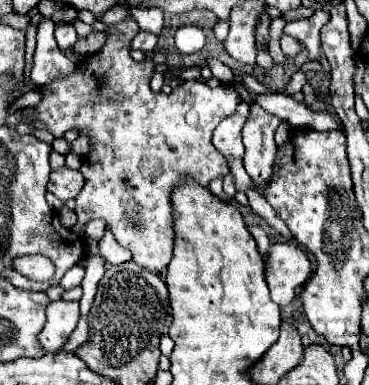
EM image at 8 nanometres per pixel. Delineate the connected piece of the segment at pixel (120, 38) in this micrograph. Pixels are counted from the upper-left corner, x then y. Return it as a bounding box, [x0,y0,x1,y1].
[35,17,241,271]

